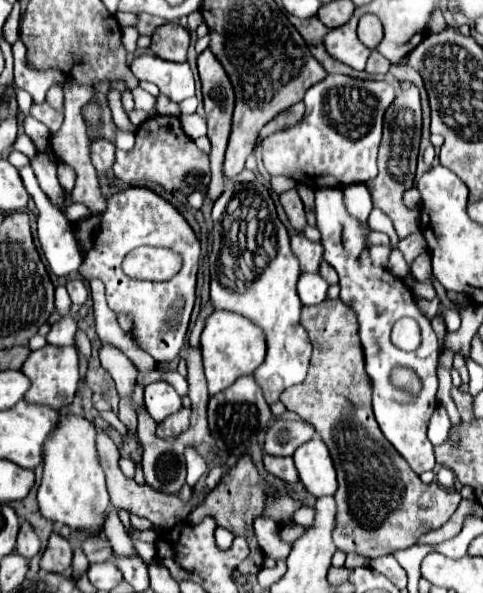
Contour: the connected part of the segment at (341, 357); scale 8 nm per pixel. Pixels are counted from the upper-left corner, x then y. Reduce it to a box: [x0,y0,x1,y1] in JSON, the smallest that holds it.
[281,298,461,559]

